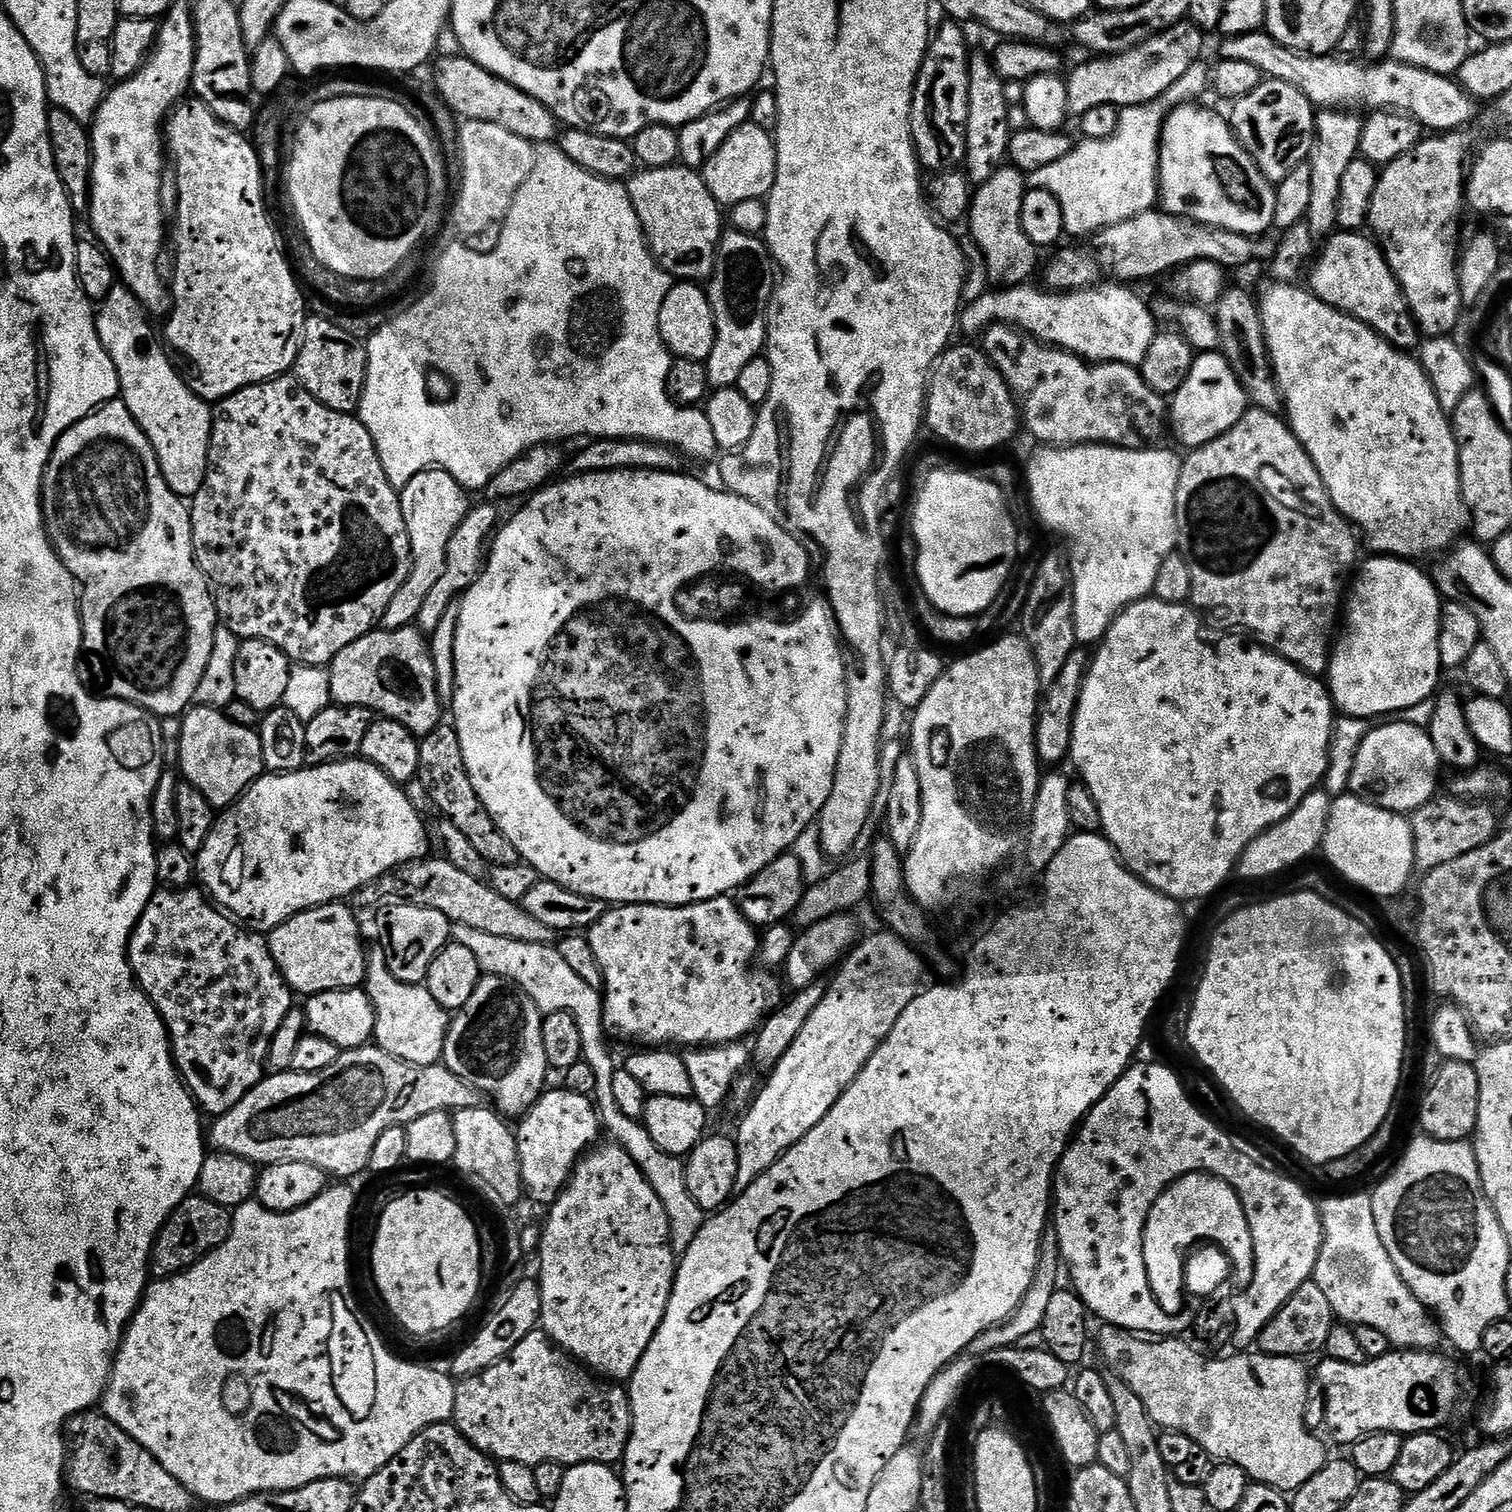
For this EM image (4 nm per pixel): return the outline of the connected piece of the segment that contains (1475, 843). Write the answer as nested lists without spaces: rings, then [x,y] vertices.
[[[1440,794],[1426,801],[1424,805],[1416,809],[1410,816],[1416,868],[1421,873],[1426,873],[1438,866],[1446,866],[1446,862],[1454,862],[1454,858],[1462,858],[1462,854],[1470,854],[1470,850],[1478,850],[1478,846],[1493,840],[1501,824],[1499,818],[1496,817],[1495,810],[1492,808],[1495,807],[1491,803],[1469,802],[1451,794],[1445,794],[1445,796]]]

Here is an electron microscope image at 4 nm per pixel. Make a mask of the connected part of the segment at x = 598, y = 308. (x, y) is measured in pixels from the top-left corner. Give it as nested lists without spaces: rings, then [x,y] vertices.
[[[559,143],[537,144],[535,150],[536,161],[526,182],[522,182],[518,194],[514,194],[508,217],[502,221],[499,229],[500,241],[496,249],[493,252],[475,252],[464,244],[450,245],[436,264],[437,278],[448,281],[445,284],[440,280],[434,281],[432,289],[413,308],[405,307],[401,316],[393,316],[389,324],[382,326],[378,334],[366,341],[368,369],[358,415],[366,430],[370,430],[370,438],[374,438],[374,446],[378,450],[382,470],[386,470],[386,478],[390,478],[397,490],[402,489],[402,482],[408,483],[420,471],[428,469],[448,472],[465,490],[484,490],[500,468],[514,462],[514,458],[523,452],[539,444],[565,442],[575,436],[598,440],[652,440],[656,444],[669,444],[689,461],[708,460],[712,455],[717,455],[710,418],[706,418],[699,407],[675,404],[668,394],[668,375],[674,357],[664,345],[658,326],[658,314],[662,314],[662,302],[666,302],[666,294],[672,289],[674,280],[648,249],[648,240],[644,237],[638,214],[628,197],[627,187],[623,183],[602,180],[582,170],[582,166],[566,158]]]

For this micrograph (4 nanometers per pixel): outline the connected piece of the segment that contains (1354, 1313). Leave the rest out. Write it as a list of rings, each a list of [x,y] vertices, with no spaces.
[[[1366,1191],[1356,1192],[1353,1196],[1332,1196],[1329,1200],[1320,1200],[1320,1221],[1324,1227],[1322,1250],[1318,1254],[1315,1281],[1322,1286],[1322,1294],[1326,1294],[1333,1313],[1349,1326],[1361,1324],[1374,1326],[1396,1350],[1436,1350],[1441,1347],[1442,1333],[1435,1316],[1428,1307],[1406,1286],[1406,1282],[1398,1274],[1394,1266],[1394,1258],[1386,1254],[1386,1246],[1382,1246],[1382,1234],[1378,1234],[1378,1222],[1374,1222],[1374,1206],[1372,1197]]]

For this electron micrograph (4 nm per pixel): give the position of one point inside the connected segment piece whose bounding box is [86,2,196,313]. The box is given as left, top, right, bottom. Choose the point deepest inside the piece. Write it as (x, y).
(128, 147)

